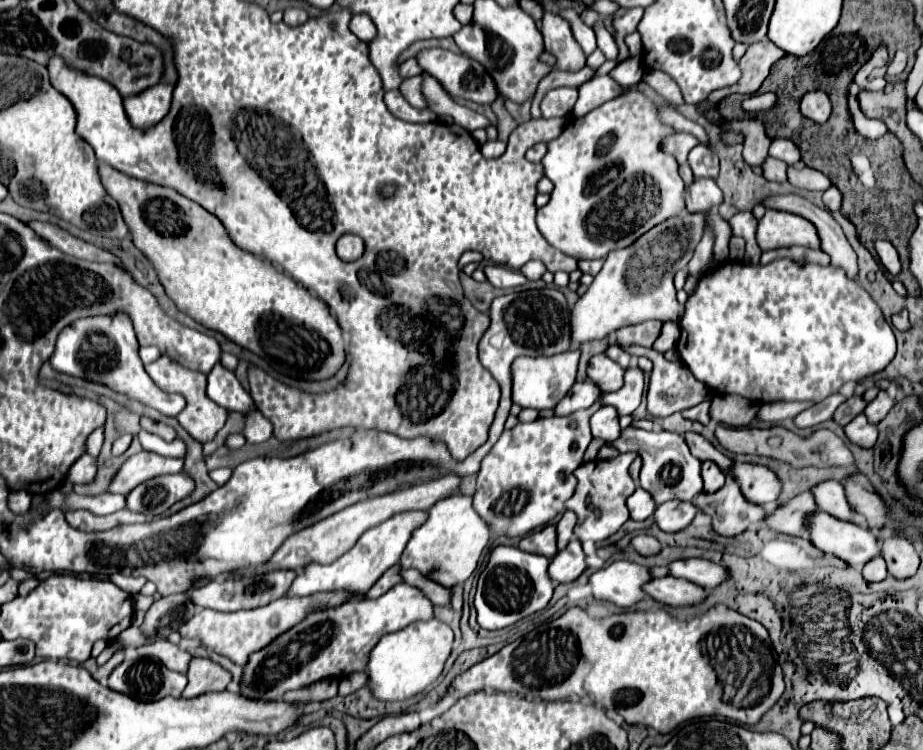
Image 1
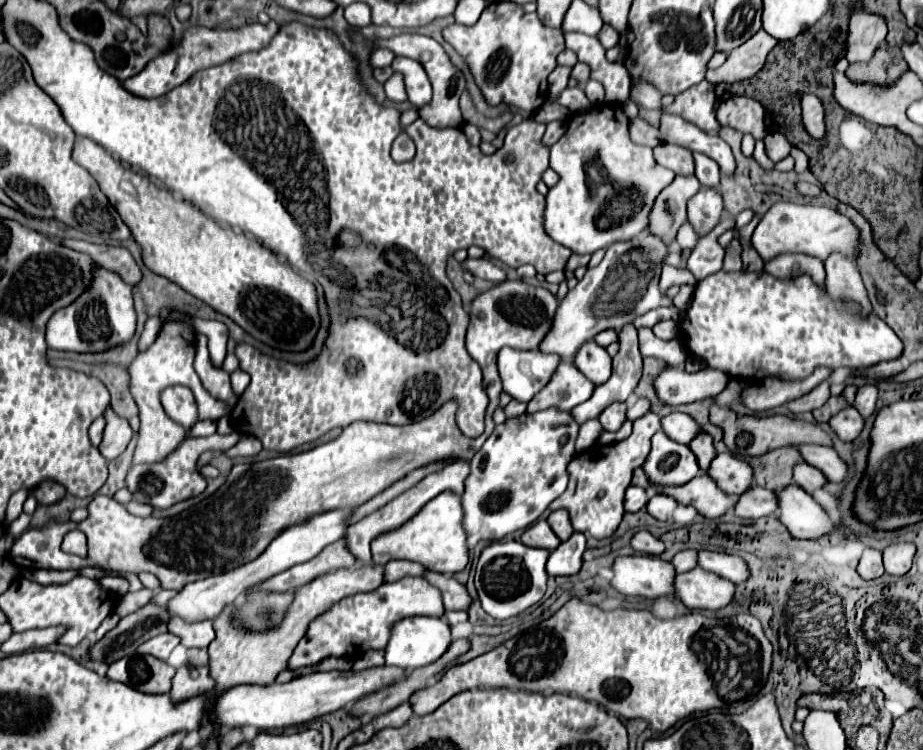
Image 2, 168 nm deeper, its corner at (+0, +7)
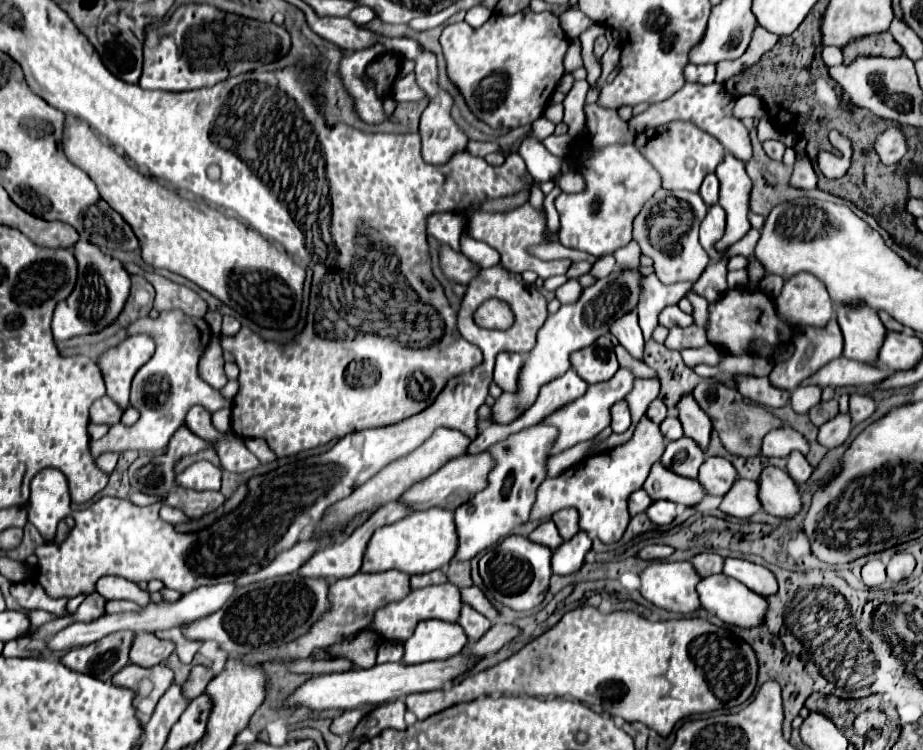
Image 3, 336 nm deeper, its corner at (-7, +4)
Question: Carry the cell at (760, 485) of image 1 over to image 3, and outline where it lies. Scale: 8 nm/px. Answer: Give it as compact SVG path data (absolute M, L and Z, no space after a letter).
M707 458L699 468L697 480L707 494L723 496L723 492L737 480L737 470L725 458Z

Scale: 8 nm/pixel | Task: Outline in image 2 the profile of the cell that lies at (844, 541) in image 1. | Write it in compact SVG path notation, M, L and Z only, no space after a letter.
M790 485L780 491L778 517L798 539L820 539L836 529L836 523L832 523L828 513L798 485Z

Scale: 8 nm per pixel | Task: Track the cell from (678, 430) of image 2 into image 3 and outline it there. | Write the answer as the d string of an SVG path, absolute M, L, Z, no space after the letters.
M667 416L667 418L661 422L661 434L665 436L667 442L681 438L681 436L683 436L683 426L679 424L679 418L677 418L677 416Z

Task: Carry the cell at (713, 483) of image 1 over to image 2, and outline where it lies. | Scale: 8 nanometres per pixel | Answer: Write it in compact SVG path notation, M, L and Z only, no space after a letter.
M700 433L700 437L696 437L696 441L692 441L690 449L696 453L698 465L706 473L710 469L712 457L716 457L716 451L714 451L714 445L712 445L712 437L708 433Z

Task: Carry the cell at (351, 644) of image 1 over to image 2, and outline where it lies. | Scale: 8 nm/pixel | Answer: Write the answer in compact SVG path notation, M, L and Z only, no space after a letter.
M404 577L394 583L384 583L370 593L350 595L334 603L310 623L306 635L300 639L292 657L288 659L288 669L316 665L328 657L352 657L354 651L356 657L360 657L368 649L384 649L392 623L410 615L444 615L440 591L436 591L424 577Z

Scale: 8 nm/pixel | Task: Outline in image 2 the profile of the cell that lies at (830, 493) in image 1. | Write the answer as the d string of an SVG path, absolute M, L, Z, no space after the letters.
M800 463L794 467L794 483L798 487L802 487L806 493L812 493L816 489L822 489L828 483L828 479L824 477L824 473L820 469L816 469L808 463Z

